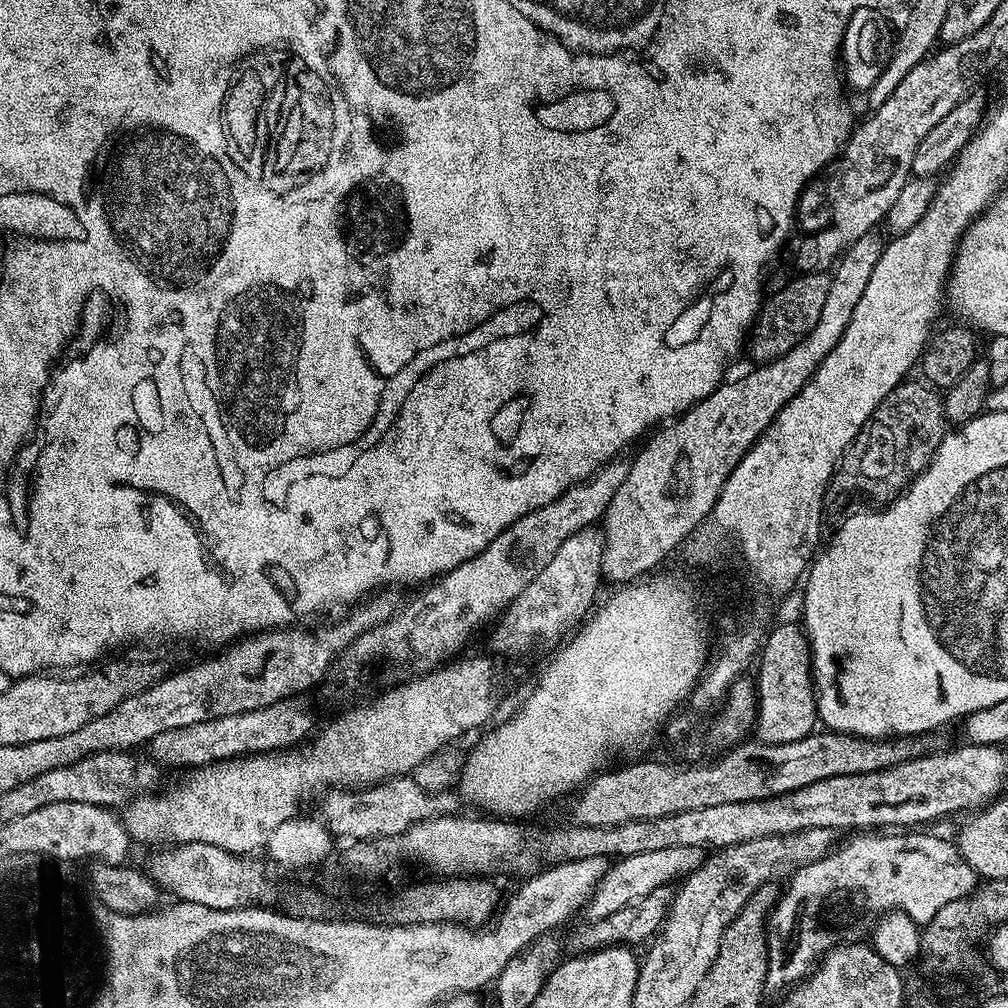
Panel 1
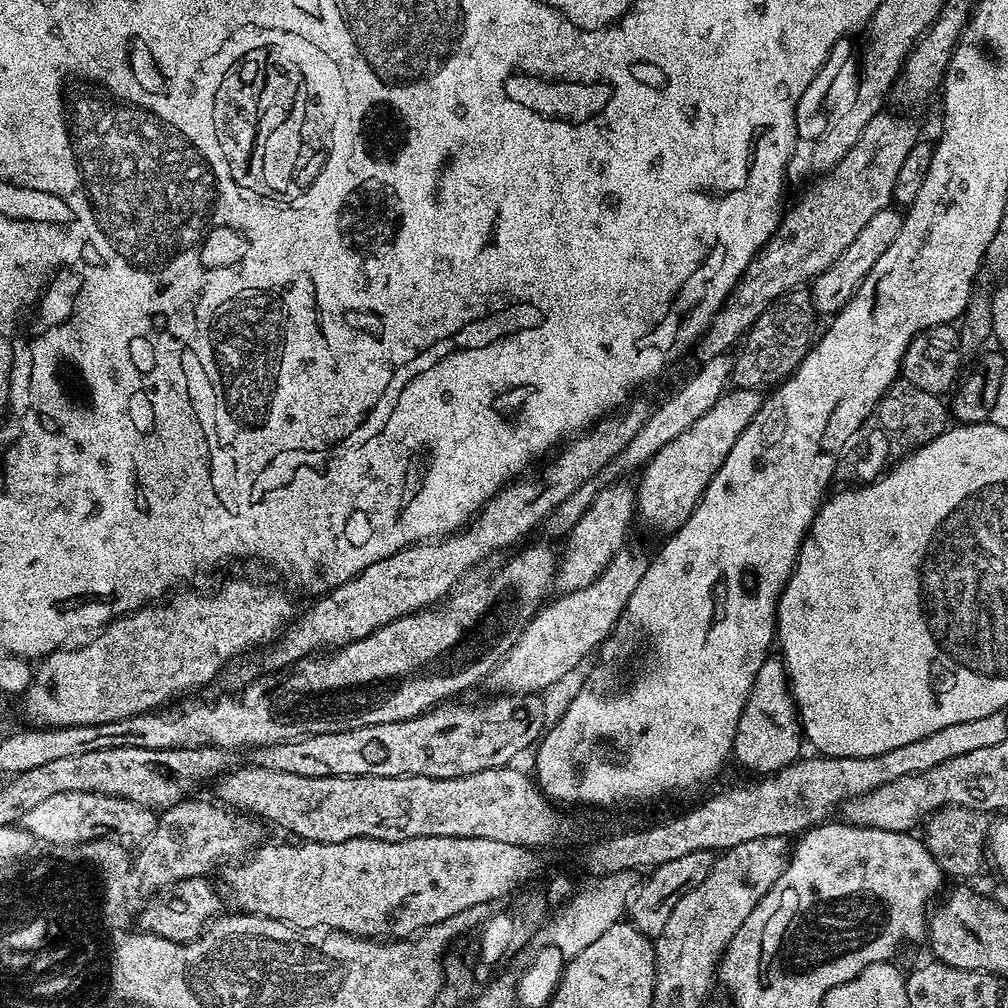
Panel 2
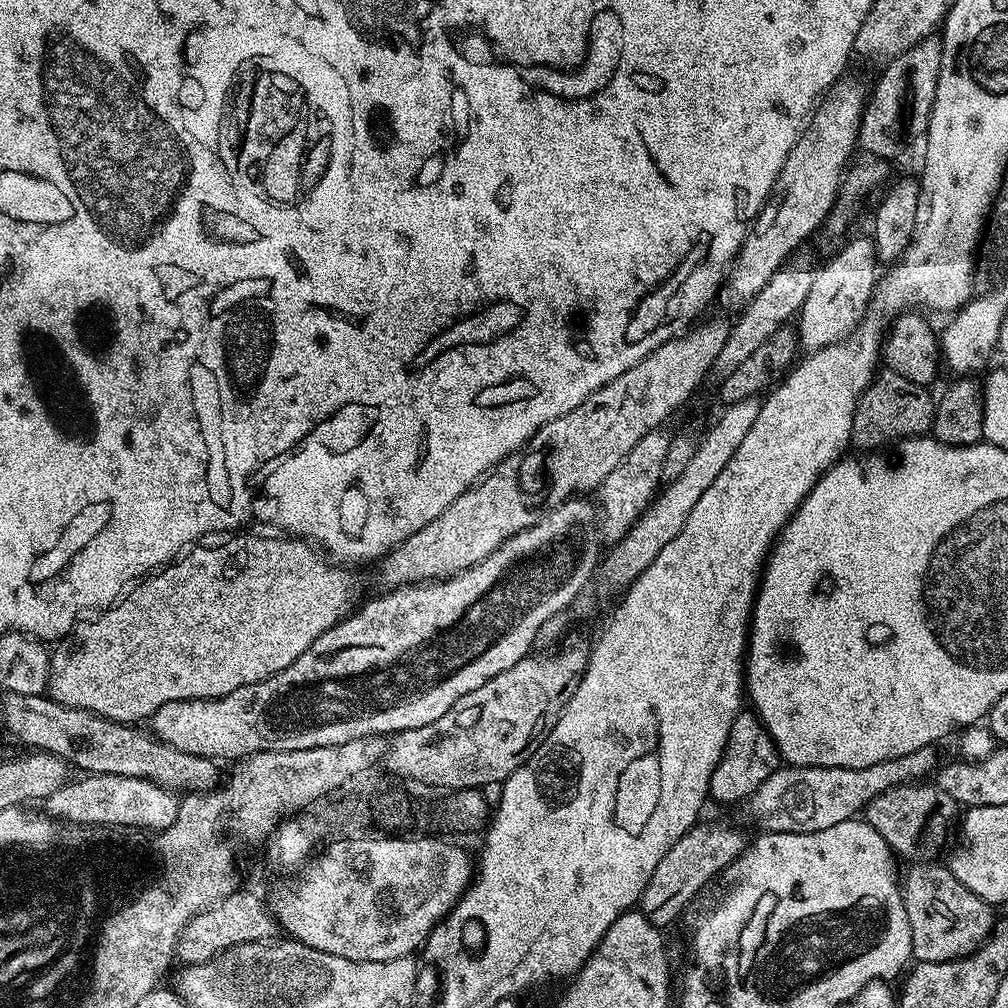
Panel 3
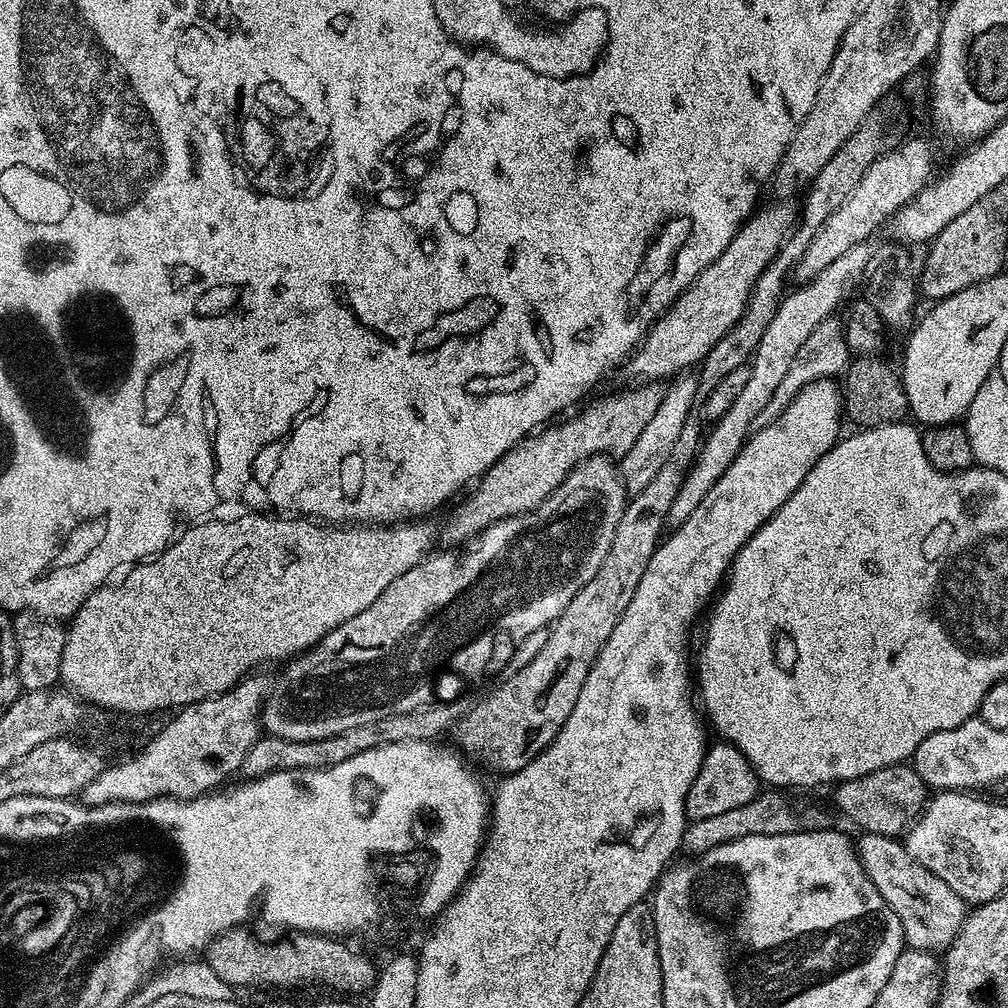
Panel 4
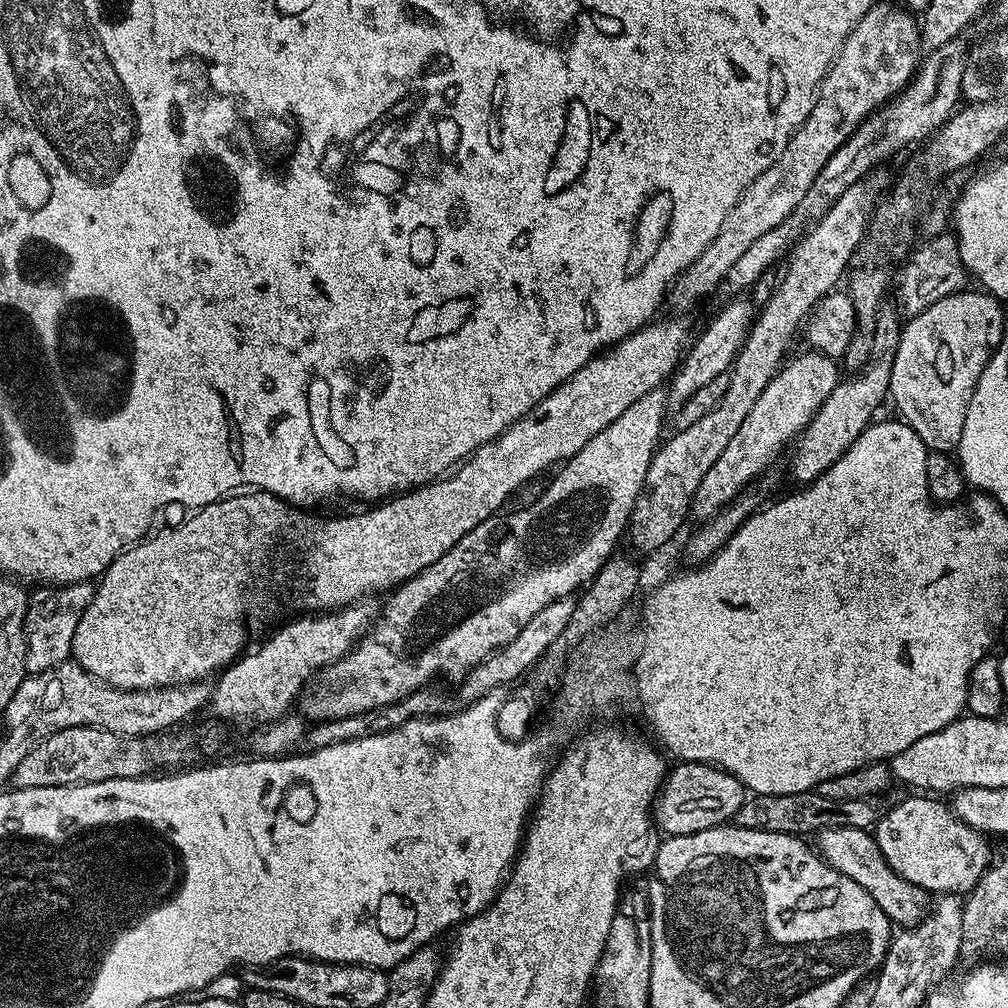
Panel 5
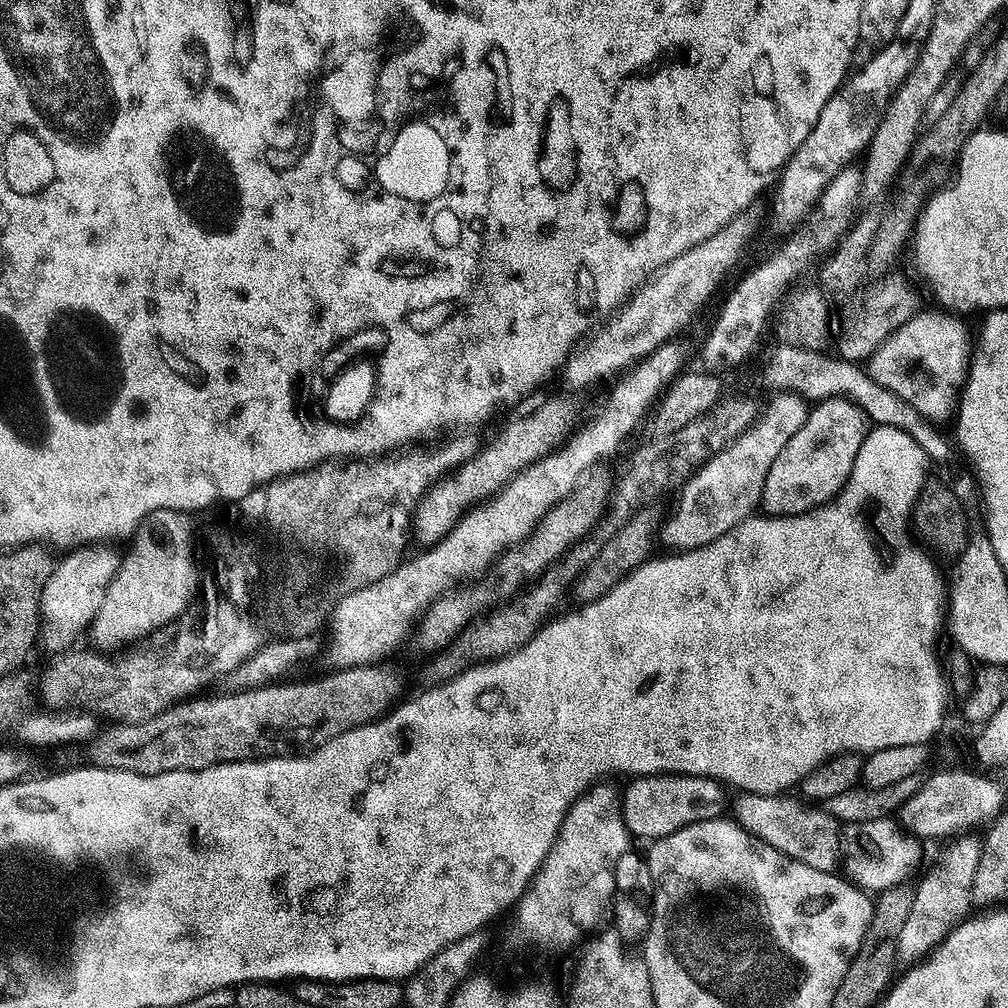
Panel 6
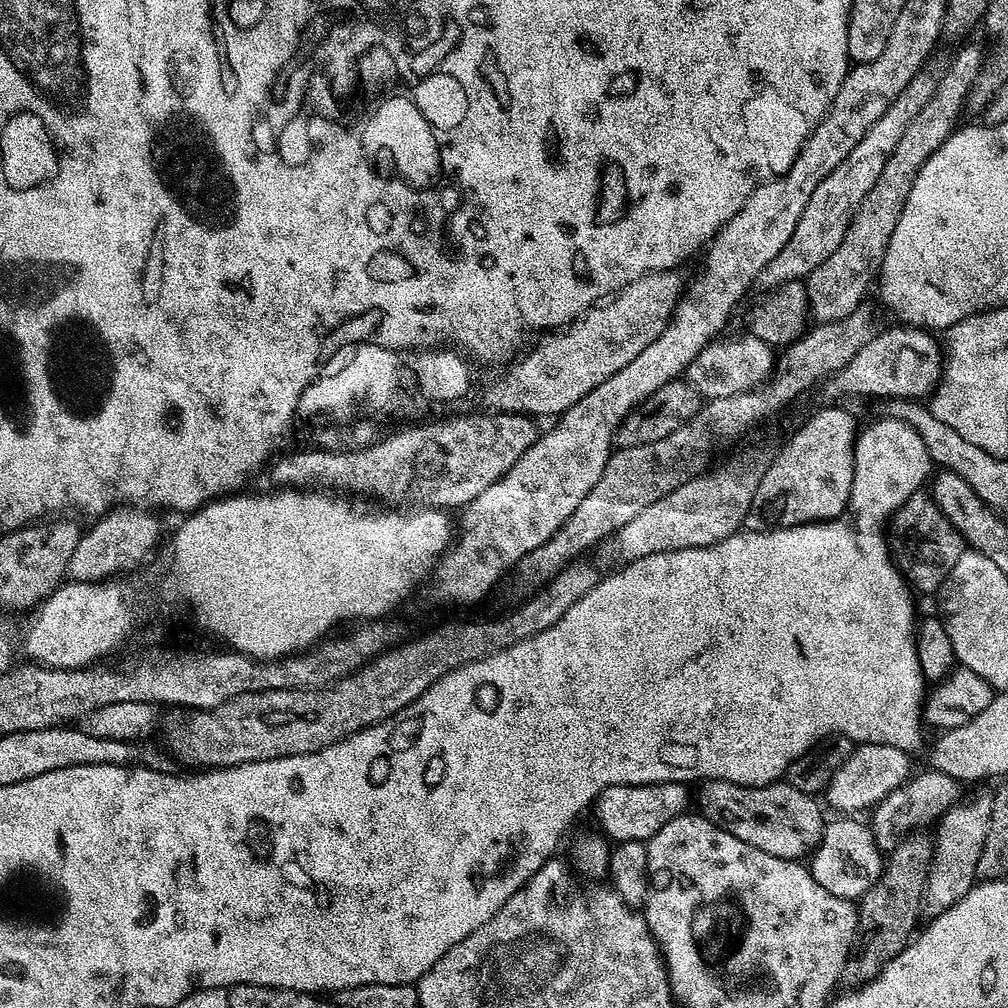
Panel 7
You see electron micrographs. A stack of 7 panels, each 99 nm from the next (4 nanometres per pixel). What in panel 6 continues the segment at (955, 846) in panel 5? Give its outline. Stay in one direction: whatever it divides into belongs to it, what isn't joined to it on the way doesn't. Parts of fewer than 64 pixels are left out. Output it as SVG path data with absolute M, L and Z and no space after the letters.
M895 819L844 824L842 828L842 868L847 879L869 894L879 894L901 887L916 872L920 864L920 844L913 833L905 830Z

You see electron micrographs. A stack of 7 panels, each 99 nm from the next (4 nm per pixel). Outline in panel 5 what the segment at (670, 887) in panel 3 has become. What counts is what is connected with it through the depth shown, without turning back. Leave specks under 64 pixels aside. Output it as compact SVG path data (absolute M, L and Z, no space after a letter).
M815 790L796 795L753 795L745 799L733 816L733 823L740 828L766 829L767 832L790 833L807 836L822 829L850 826L852 829L871 829L880 817L880 810L871 799L830 799Z

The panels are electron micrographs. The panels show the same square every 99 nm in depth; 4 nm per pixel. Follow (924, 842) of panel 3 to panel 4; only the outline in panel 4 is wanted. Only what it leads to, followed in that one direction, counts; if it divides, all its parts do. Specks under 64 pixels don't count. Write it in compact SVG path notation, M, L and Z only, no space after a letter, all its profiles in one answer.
M908 762L891 764L882 770L862 774L862 778L839 781L835 788L840 816L849 816L864 832L893 838L899 837L911 825L914 817L930 799L930 788Z

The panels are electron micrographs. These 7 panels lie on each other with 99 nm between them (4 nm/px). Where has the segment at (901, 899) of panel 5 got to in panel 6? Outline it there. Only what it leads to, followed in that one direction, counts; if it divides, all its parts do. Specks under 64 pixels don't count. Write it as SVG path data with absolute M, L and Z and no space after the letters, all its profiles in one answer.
M744 794L740 796L744 804L736 800L734 808L744 808L742 827L762 842L774 846L774 850L786 854L791 860L797 860L806 866L814 866L814 870L836 872L842 860L842 824L824 812L823 807L809 806L803 799L793 796Z

